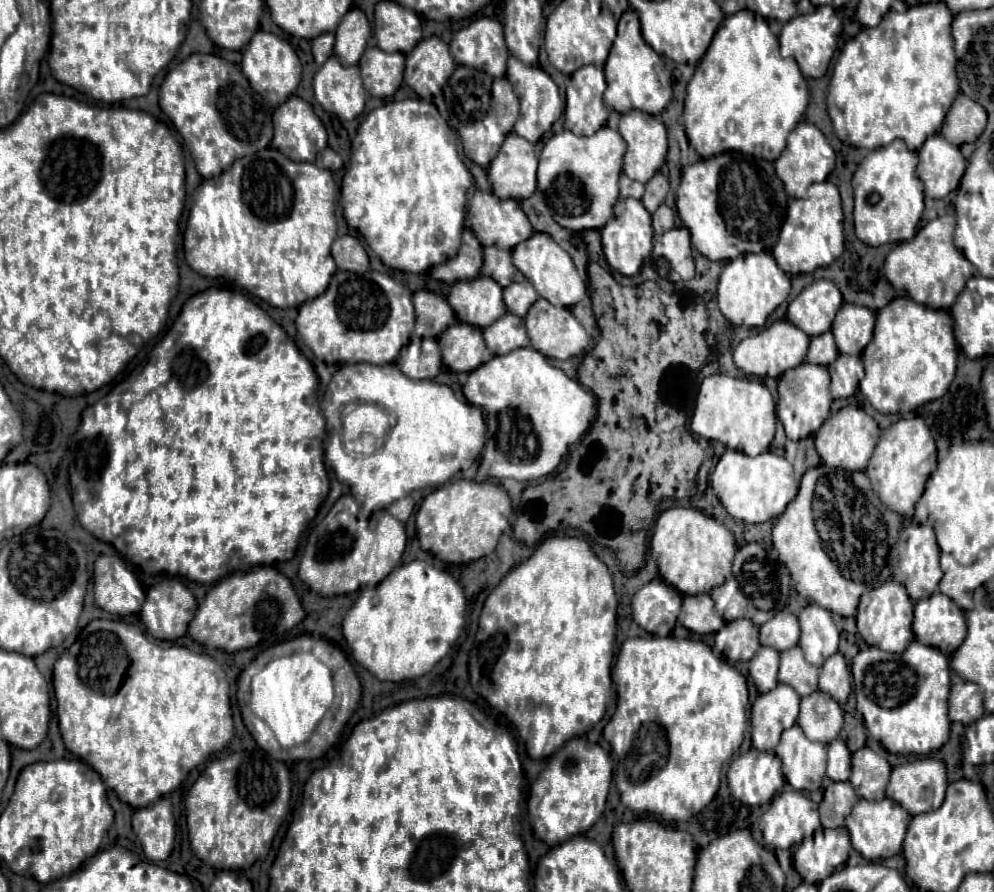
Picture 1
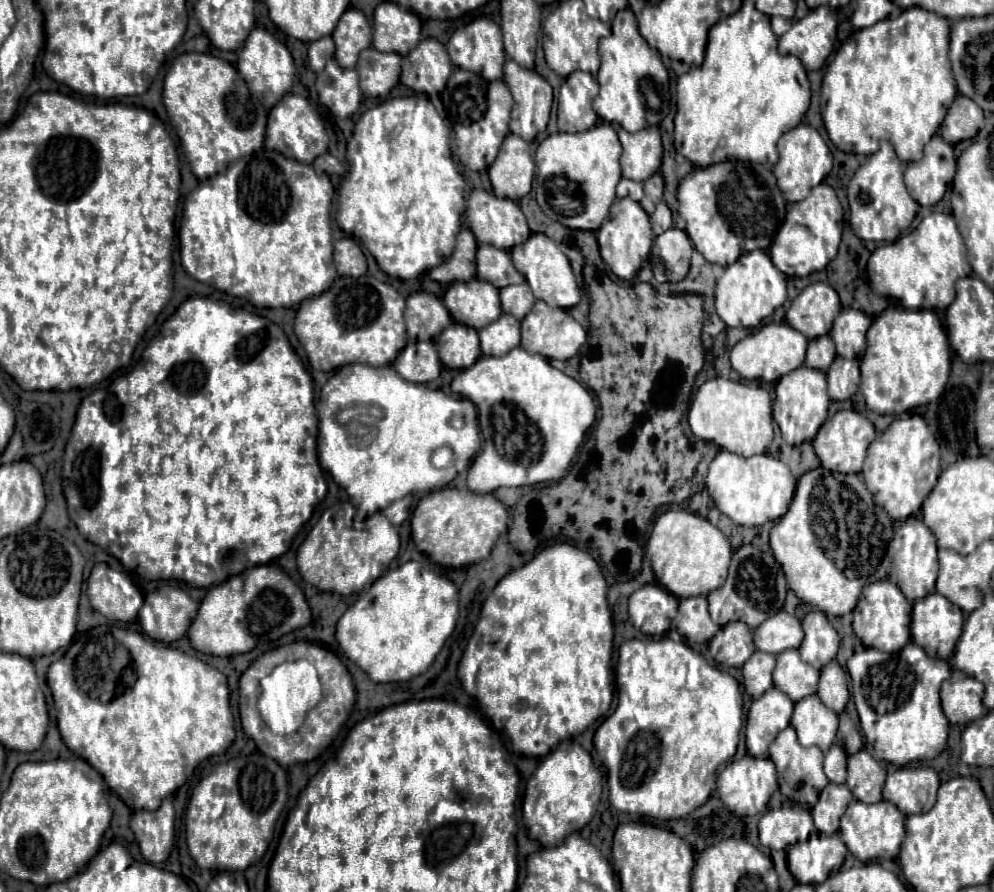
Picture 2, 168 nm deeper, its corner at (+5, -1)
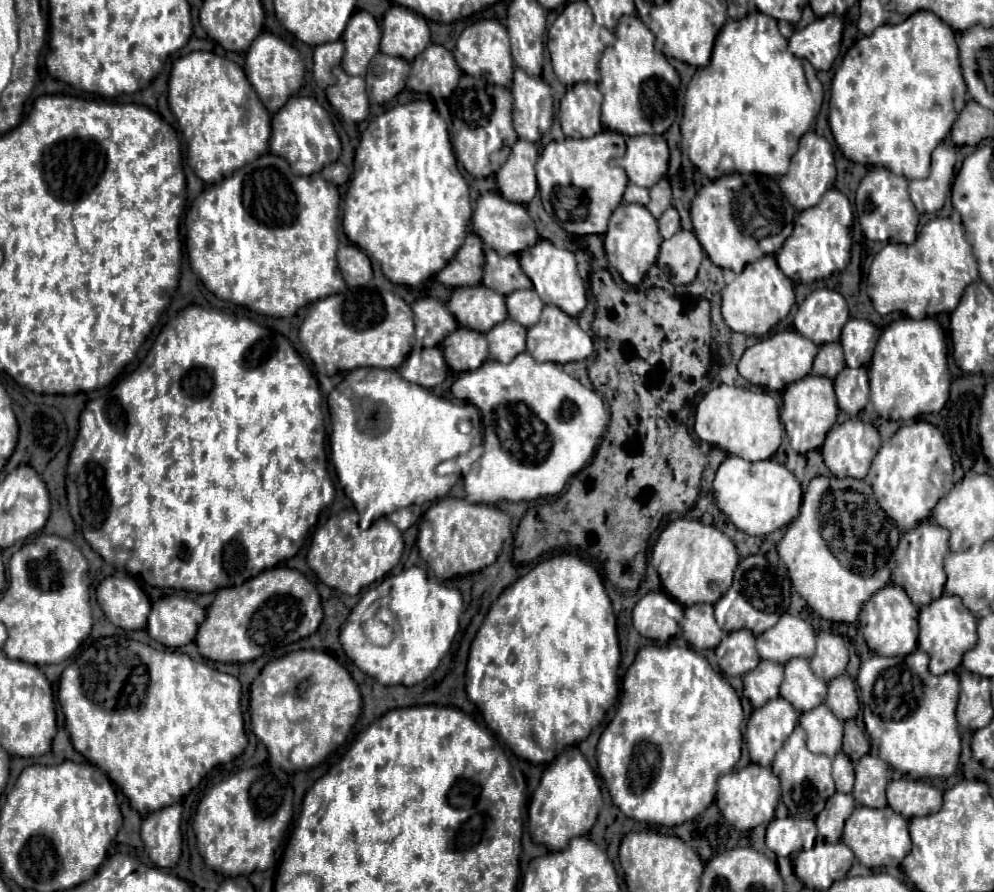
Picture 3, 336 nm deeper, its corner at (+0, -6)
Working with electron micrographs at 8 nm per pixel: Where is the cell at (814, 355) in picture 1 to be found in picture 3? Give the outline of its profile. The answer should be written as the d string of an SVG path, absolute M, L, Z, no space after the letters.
M839 342L819 346L819 354L815 356L813 370L811 370L813 374L833 380L843 368L845 368L845 360L843 360L843 350Z

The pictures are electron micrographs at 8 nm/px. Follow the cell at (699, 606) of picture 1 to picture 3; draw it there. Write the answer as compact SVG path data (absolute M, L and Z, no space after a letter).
M695 604L685 608L685 618L681 622L683 638L695 650L715 648L721 642L723 630L715 622L713 604Z

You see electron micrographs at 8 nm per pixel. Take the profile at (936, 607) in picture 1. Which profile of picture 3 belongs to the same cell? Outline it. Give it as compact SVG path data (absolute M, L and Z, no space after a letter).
M943 594L939 600L933 600L931 604L923 606L919 610L919 650L927 652L931 658L929 672L943 674L955 670L961 664L963 654L975 646L977 640L975 628L977 628L975 616L967 608L963 608L957 596Z

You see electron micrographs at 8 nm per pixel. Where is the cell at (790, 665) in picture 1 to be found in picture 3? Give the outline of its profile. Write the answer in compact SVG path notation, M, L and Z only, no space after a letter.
M795 658L785 664L781 696L791 702L797 712L807 712L823 704L827 696L827 682L811 672L807 660Z

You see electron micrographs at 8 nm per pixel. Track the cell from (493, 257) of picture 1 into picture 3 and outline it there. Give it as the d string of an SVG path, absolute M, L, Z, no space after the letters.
M485 250L483 286L507 296L519 288L533 288L531 280L519 268L517 256L499 256L495 250Z

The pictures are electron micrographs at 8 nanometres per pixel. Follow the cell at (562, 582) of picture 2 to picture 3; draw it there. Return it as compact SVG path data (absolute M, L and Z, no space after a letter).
M563 554L563 556L549 558L545 562L539 562L529 574L521 576L515 584L505 588L501 592L501 596L493 602L491 610L487 612L487 616L485 616L485 620L483 620L481 628L477 630L477 636L471 644L469 662L467 662L466 668L465 688L467 688L470 700L483 712L483 718L485 718L489 730L495 736L499 736L499 740L505 742L513 750L513 754L517 754L519 758L525 758L529 762L537 762L537 764L551 762L565 746L571 746L571 744L585 740L591 734L591 730L603 722L607 710L613 706L615 698L618 698L621 674L626 672L626 668L621 668L621 638L617 632L616 621L611 602L605 594L605 586L601 582L601 576L595 570L595 566L591 562L585 562L585 560L571 556L571 554Z

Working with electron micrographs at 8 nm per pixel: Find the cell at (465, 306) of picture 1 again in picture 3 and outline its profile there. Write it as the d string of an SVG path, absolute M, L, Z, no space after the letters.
M483 284L455 288L447 308L453 312L459 326L477 332L489 332L495 324L501 324L507 318L505 296Z

